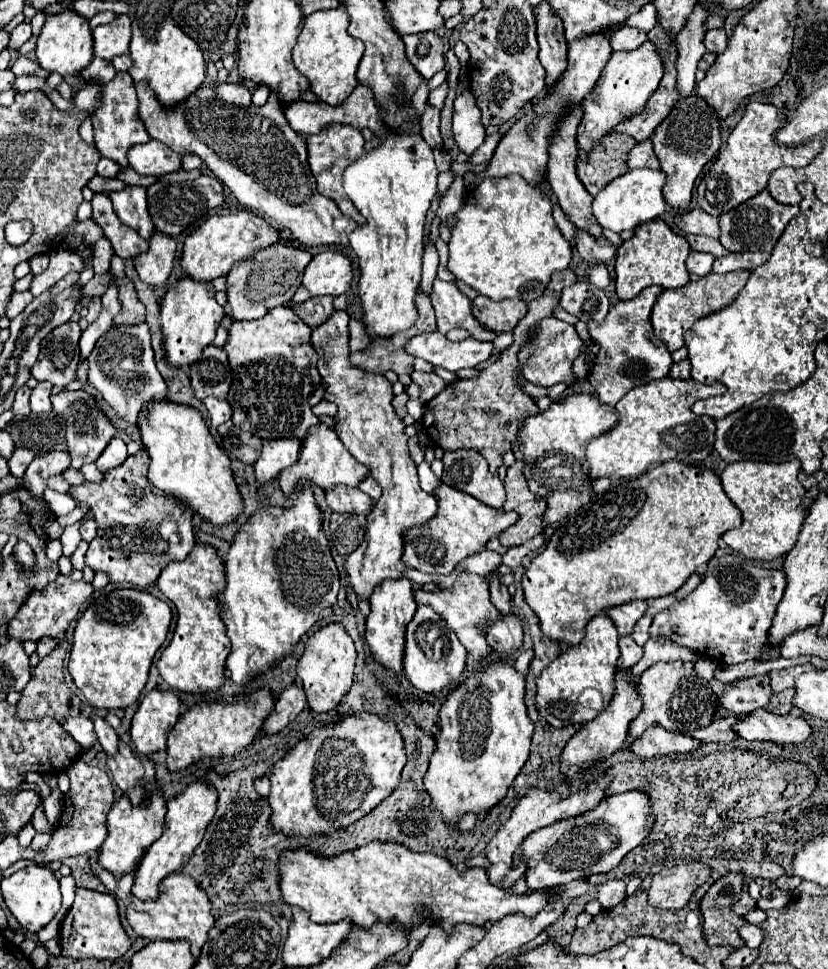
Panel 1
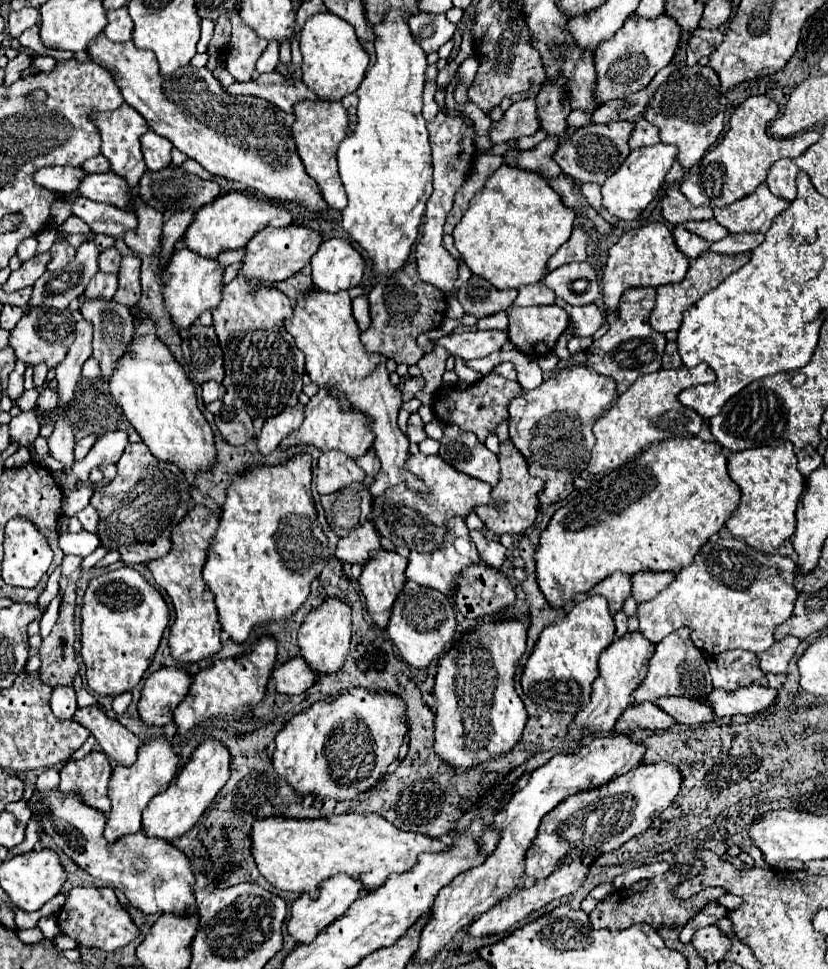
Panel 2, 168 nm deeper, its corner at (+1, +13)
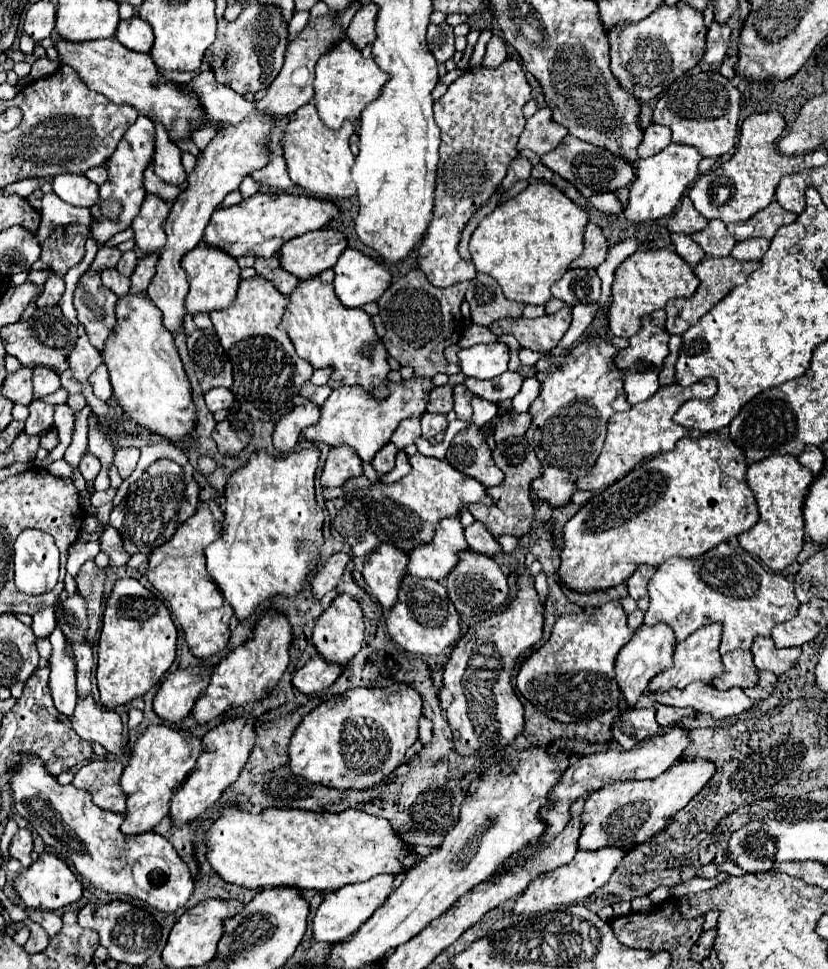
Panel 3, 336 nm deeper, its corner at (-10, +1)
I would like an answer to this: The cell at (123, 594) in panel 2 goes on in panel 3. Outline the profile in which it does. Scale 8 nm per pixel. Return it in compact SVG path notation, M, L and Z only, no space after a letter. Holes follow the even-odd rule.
M119 579L107 599L97 649L97 685L107 709L143 697L173 665L177 627L169 609L137 579Z

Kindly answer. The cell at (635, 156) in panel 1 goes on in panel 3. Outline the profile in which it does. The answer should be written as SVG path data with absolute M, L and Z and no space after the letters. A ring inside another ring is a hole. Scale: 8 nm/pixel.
M651 123L643 131L643 141L637 147L637 155L639 155L639 159L647 159L651 155L657 155L659 151L663 151L669 145L671 145L671 131L669 131L669 127Z

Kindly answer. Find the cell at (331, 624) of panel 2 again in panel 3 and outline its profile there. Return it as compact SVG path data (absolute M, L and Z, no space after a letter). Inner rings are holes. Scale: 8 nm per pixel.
M343 593L343 595L337 595L333 599L333 603L321 613L321 617L315 621L315 627L313 627L313 645L317 649L317 653L329 661L329 663L337 663L341 667L345 667L359 651L361 651L361 643L363 643L363 635L365 635L365 625L363 625L363 611L359 607L359 603Z

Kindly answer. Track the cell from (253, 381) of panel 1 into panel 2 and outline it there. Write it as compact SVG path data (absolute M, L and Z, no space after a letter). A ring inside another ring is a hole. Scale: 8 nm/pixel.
M244 275L234 277L222 291L222 301L212 309L214 331L224 351L226 375L222 385L226 387L224 403L240 407L250 413L252 419L268 419L278 415L288 405L298 403L304 377L304 353L296 349L292 337L284 331L284 319L290 317L290 299L274 289L258 285L256 279L246 281Z

